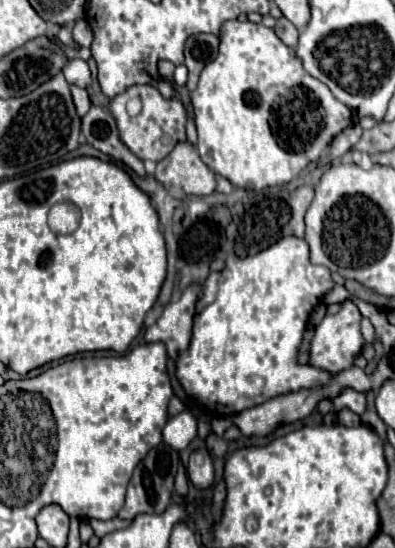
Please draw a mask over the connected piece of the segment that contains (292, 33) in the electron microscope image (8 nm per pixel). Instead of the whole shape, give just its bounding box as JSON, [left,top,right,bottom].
[274,18,298,48]

